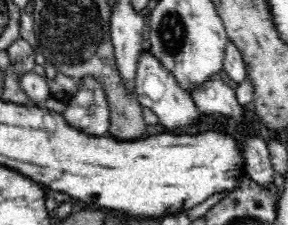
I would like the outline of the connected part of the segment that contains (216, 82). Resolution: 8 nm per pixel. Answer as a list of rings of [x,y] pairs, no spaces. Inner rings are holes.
[[[218,75],[208,79],[204,87],[196,89],[192,99],[202,114],[222,113],[237,118],[240,125],[244,123],[244,109],[236,102],[235,91],[224,84]]]

